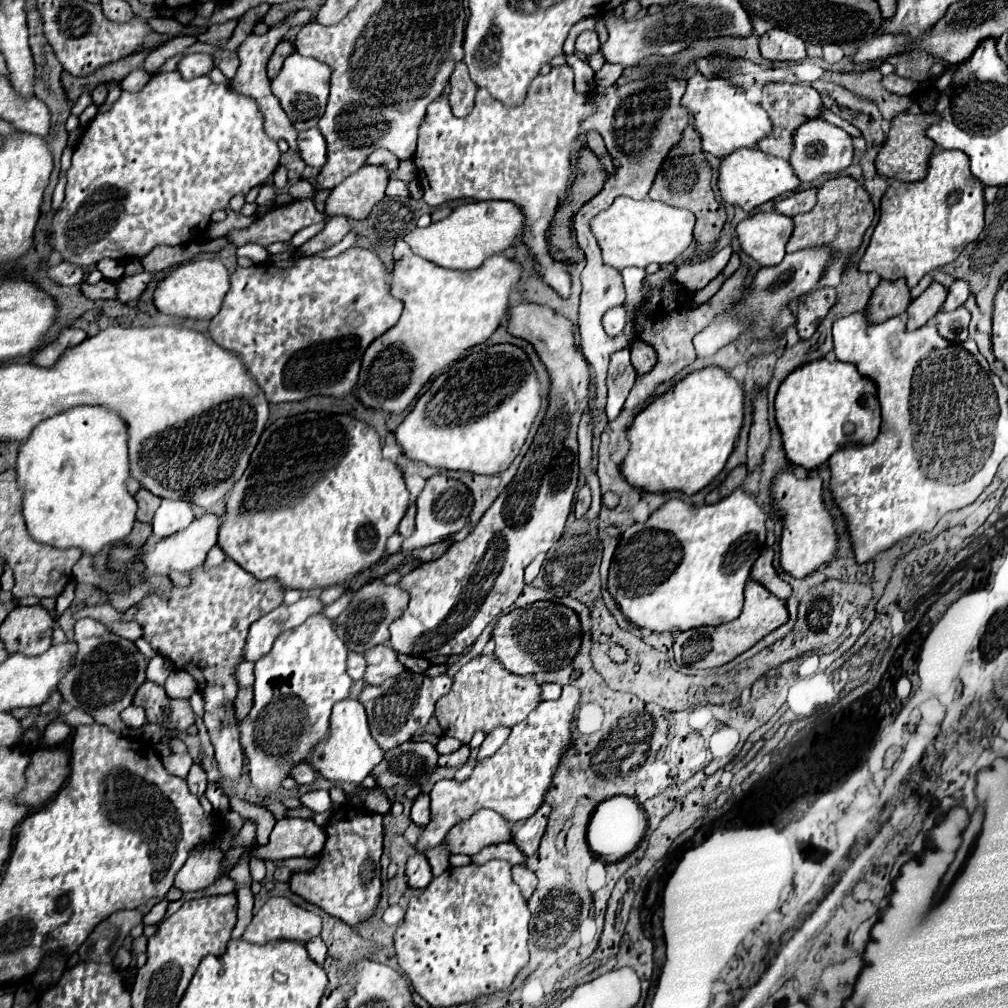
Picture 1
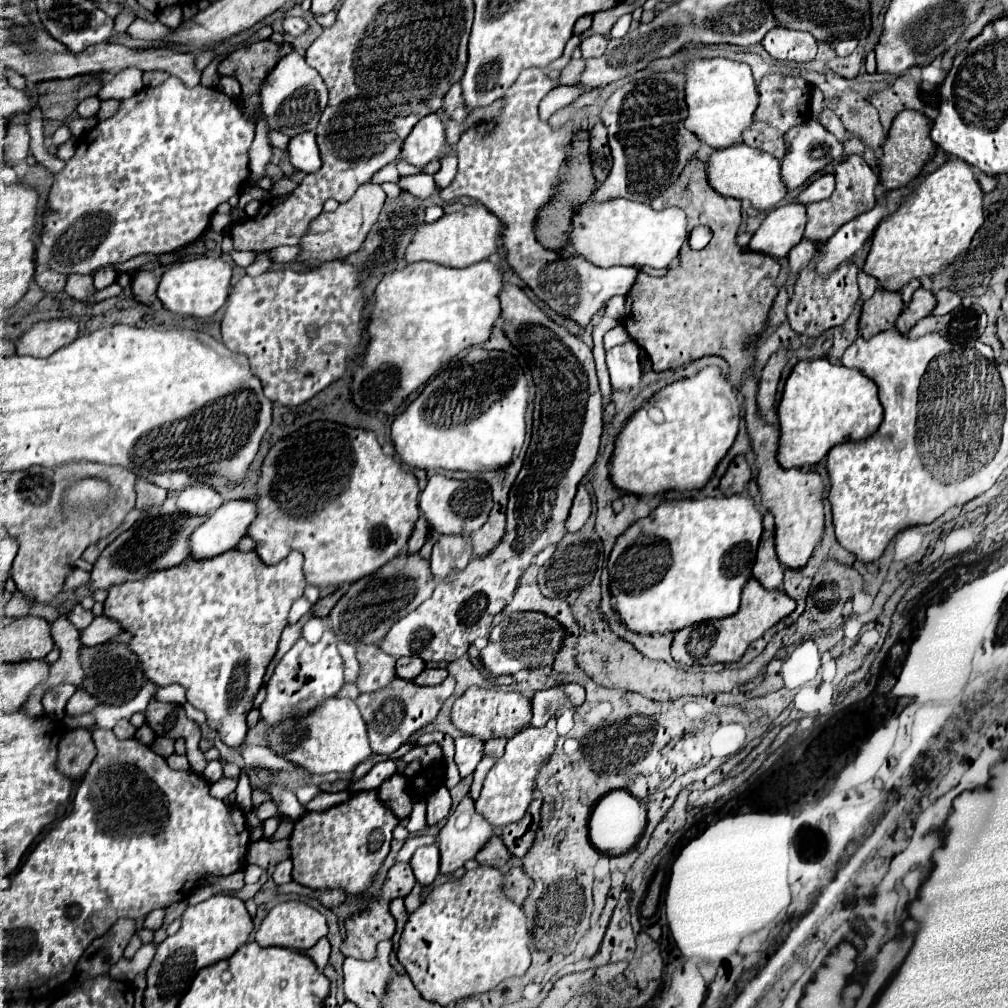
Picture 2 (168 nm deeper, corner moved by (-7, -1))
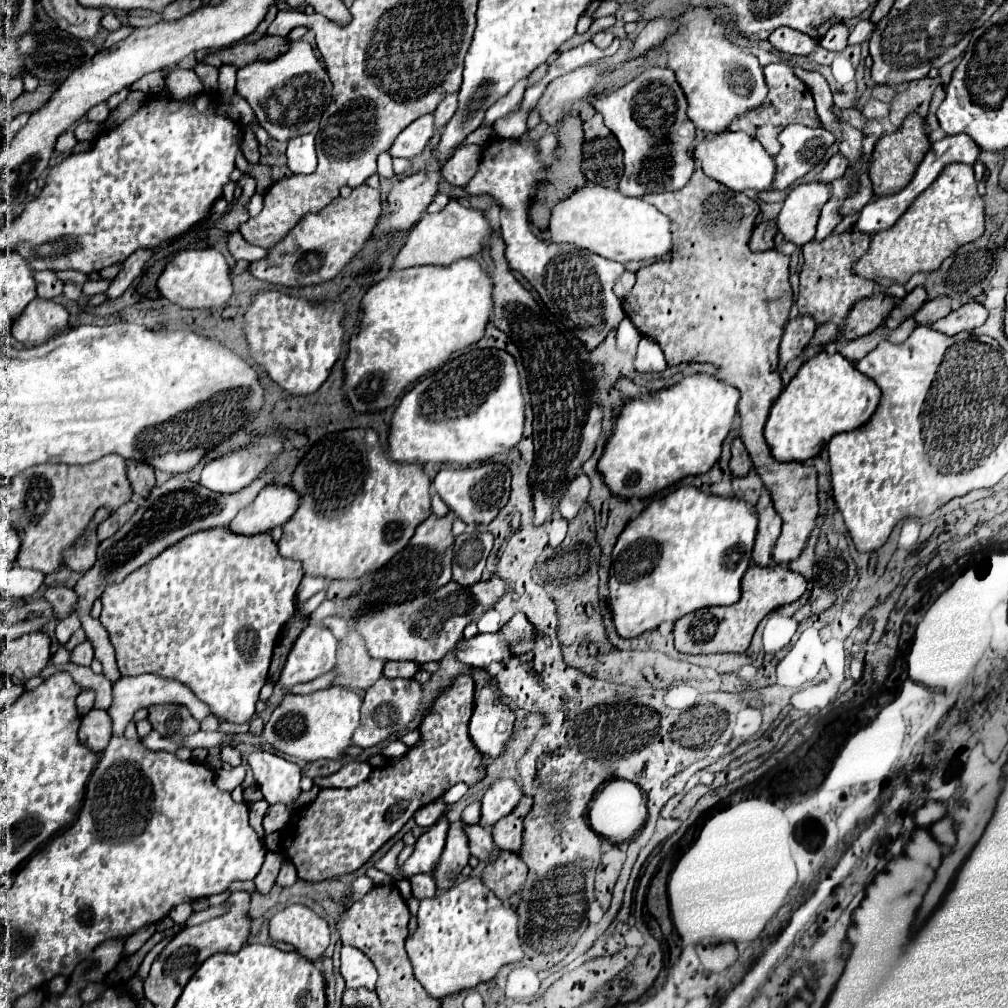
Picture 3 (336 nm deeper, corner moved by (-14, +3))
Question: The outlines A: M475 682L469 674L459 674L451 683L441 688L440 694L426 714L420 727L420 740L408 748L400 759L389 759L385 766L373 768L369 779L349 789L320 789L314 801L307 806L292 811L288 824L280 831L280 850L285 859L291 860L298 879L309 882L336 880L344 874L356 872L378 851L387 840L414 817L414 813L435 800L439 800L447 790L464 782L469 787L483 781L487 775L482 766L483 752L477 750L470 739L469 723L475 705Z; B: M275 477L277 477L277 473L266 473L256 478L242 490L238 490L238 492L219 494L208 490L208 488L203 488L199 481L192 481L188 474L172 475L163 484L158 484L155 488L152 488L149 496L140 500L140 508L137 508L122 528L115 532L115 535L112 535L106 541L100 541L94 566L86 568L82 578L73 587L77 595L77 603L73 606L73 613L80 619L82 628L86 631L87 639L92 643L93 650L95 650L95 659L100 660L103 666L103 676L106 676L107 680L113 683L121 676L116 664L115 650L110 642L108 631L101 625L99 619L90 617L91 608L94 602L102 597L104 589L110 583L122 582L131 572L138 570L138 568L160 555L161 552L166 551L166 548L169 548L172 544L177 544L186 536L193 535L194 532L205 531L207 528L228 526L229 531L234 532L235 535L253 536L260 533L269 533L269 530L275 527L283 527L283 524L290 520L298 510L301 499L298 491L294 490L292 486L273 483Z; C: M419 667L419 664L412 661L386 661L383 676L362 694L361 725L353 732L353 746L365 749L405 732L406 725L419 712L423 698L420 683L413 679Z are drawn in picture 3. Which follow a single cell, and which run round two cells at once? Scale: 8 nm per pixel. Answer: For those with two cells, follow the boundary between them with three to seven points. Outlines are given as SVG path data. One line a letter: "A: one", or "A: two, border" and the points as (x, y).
A: one
B: two, border (272, 483), (268, 483), (250, 503), (242, 507), (228, 525)
C: two, border (383, 675), (386, 677), (412, 679)

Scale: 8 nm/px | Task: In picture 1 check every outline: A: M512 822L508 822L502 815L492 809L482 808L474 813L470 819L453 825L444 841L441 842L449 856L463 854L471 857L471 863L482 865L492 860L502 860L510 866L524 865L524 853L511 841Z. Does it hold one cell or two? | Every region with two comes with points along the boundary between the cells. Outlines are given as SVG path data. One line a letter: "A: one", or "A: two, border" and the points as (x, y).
A: two, border (510, 841), (500, 841), (484, 846), (471, 858)

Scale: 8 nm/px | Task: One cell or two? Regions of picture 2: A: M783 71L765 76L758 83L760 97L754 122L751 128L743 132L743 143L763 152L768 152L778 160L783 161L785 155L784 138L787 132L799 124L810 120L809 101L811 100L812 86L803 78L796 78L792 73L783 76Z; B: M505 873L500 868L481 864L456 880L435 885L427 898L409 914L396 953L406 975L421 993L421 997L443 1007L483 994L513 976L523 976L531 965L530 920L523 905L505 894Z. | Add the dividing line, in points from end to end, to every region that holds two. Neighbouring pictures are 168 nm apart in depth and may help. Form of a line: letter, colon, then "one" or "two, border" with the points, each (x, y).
A: one
B: one

